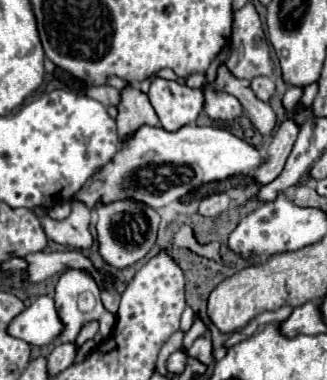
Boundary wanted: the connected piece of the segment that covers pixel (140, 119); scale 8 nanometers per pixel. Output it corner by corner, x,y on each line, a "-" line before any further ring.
126,84
120,90
120,104
118,104
118,136
124,140
134,130
138,130
142,124
158,126
158,116
148,100
148,94
144,94
140,88
134,88
132,84

